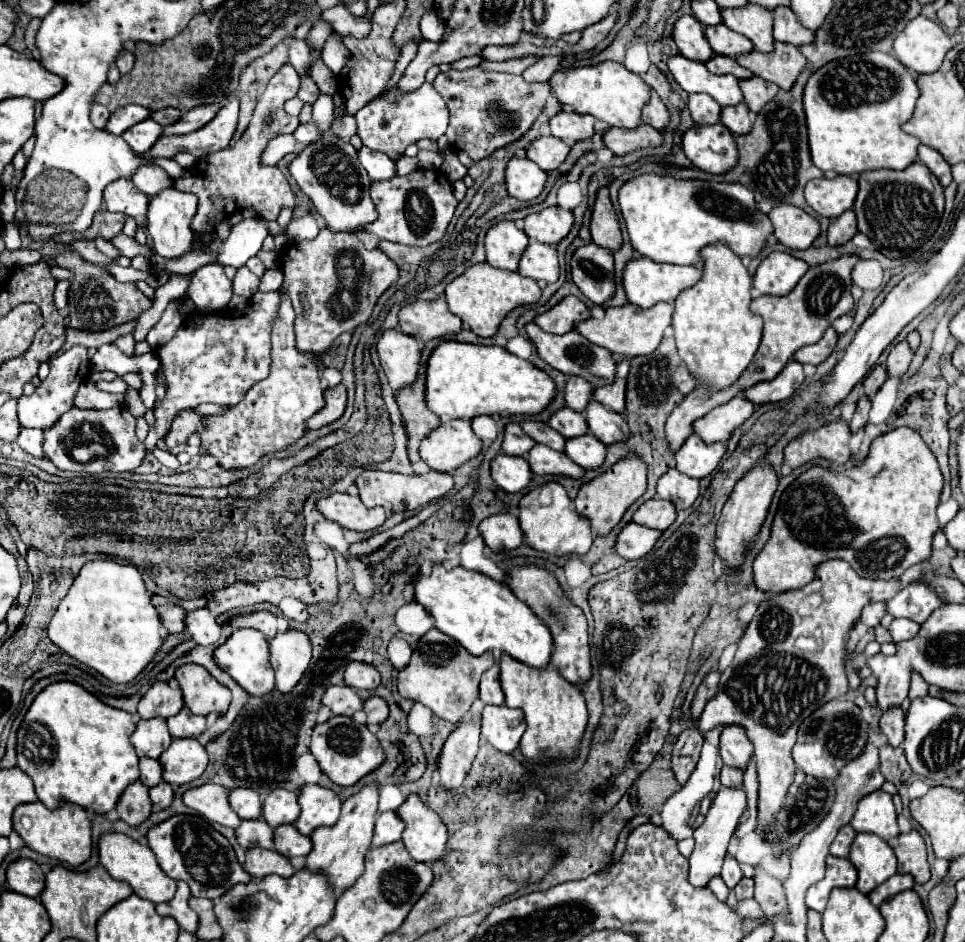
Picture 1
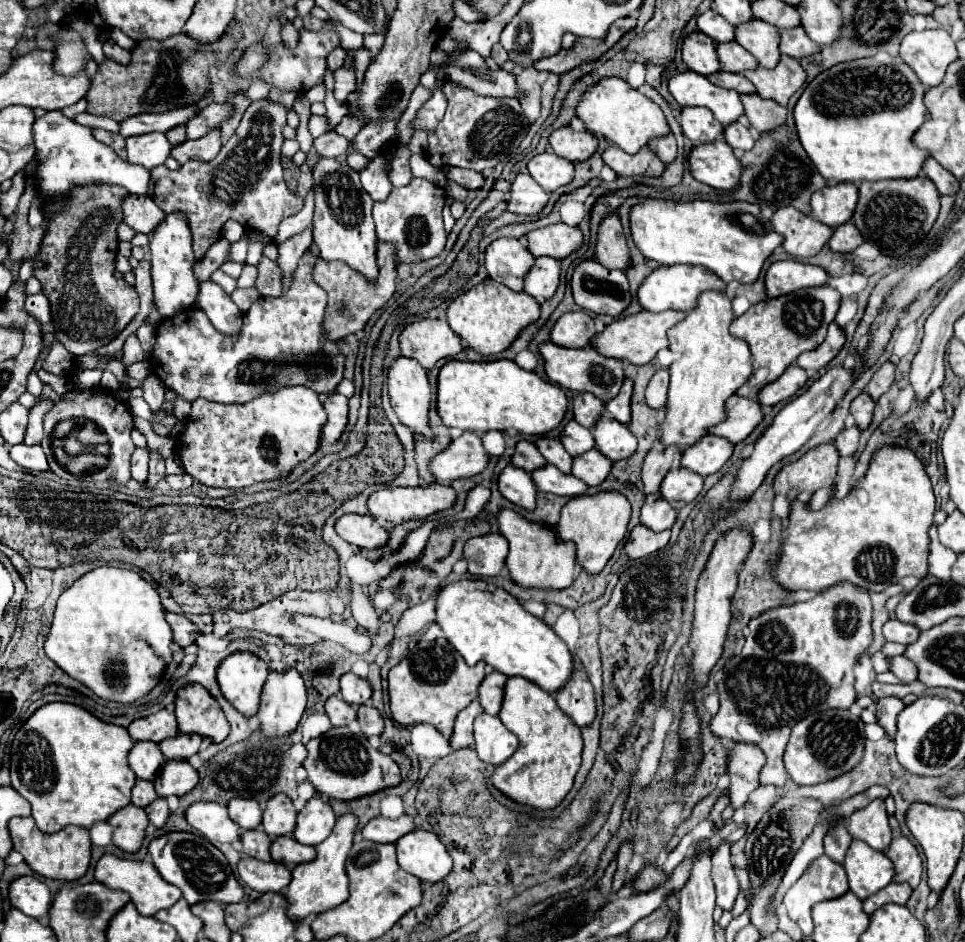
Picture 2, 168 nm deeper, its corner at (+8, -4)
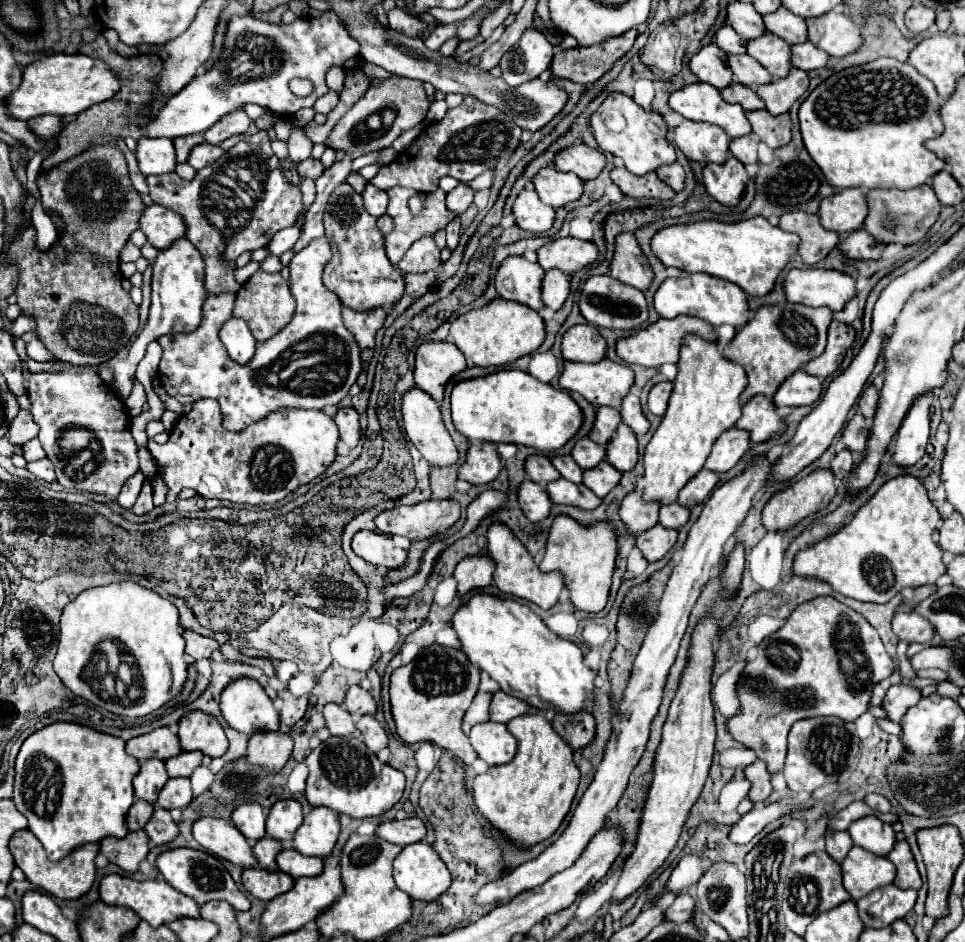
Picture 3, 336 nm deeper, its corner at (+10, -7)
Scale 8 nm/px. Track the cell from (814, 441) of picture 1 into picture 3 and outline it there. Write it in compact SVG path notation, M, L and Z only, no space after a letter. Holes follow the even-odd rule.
M816 469L812 471L808 477L784 487L782 491L776 491L768 503L762 509L762 523L766 529L770 531L780 531L780 529L788 529L792 525L796 525L800 519L824 509L836 495L836 483L834 483L834 475L832 469Z

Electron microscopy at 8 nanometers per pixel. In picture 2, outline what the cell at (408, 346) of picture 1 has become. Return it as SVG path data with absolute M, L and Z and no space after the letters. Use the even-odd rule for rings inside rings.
M400 356L388 372L390 402L400 422L414 434L434 440L434 432L428 424L428 410L432 402L432 388L428 374L414 360Z

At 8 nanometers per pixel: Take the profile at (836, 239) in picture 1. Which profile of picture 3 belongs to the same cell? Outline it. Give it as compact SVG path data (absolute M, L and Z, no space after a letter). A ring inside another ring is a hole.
M852 231L838 243L838 249L848 259L878 259L884 245L876 243L866 231Z

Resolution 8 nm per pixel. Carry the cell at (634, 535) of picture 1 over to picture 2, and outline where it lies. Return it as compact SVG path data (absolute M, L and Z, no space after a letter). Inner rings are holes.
M638 526L632 530L628 542L626 542L626 554L630 558L642 558L650 556L658 550L662 550L670 540L670 530L664 532L652 532L646 526Z

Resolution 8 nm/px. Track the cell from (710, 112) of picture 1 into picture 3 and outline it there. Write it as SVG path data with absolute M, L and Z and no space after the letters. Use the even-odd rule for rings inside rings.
M684 119L674 129L674 143L680 151L694 161L724 163L728 157L728 135L712 123L696 123Z

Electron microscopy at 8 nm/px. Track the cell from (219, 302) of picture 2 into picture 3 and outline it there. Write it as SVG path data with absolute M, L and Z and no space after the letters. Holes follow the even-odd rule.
M230 317L226 323L222 323L222 327L220 327L220 341L226 347L228 355L234 361L238 361L238 363L246 363L254 355L256 339L252 337L252 333L246 327L244 319Z

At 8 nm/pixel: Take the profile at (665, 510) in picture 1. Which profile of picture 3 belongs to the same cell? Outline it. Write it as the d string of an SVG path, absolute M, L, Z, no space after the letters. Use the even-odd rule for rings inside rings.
M670 503L670 505L662 505L660 507L660 519L658 523L662 527L668 527L668 529L678 529L682 527L686 521L688 521L688 515L690 511L678 503Z

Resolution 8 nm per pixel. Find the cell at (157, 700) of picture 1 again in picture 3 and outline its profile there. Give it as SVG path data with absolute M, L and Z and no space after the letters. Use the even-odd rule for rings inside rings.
M158 727L146 735L138 735L130 741L126 741L126 753L130 753L132 757L136 757L138 761L156 757L156 759L170 759L174 755L178 755L180 749L180 741L178 735L174 735L168 727Z

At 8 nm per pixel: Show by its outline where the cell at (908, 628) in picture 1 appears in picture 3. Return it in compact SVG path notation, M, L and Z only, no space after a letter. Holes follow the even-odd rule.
M898 613L892 619L892 633L900 641L928 643L934 637L932 625L918 613Z

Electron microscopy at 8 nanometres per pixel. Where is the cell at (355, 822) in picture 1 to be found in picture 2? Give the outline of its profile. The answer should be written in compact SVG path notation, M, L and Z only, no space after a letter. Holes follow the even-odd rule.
M344 814L338 818L334 832L316 846L316 860L312 860L310 864L298 864L292 870L292 882L286 888L286 902L288 902L288 918L290 920L304 920L310 914L320 914L326 912L338 904L342 904L348 898L348 876L344 870L344 862L348 858L348 852L352 848L354 842L354 834L356 834L356 816L352 814Z

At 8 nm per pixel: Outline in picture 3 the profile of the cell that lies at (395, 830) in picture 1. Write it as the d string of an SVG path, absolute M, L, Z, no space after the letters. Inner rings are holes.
M410 817L410 819L402 819L402 821L382 821L376 829L376 835L388 843L396 843L400 847L410 845L410 843L418 843L422 841L426 833L426 825L422 819L418 817Z

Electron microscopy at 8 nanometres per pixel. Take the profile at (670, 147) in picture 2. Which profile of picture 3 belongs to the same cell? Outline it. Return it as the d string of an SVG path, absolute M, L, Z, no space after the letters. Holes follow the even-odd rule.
M678 161L676 163L670 163L668 167L658 167L656 169L656 175L666 185L670 185L674 191L680 191L684 187L684 169L682 169L682 165Z

